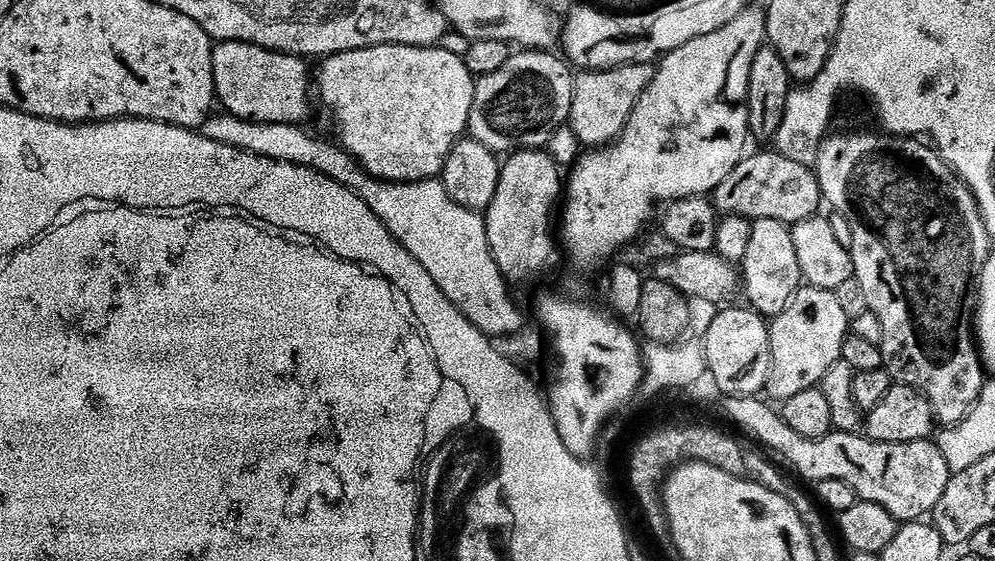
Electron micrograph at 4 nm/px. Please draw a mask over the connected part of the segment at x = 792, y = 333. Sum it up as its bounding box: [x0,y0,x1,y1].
[765,286,852,402]

